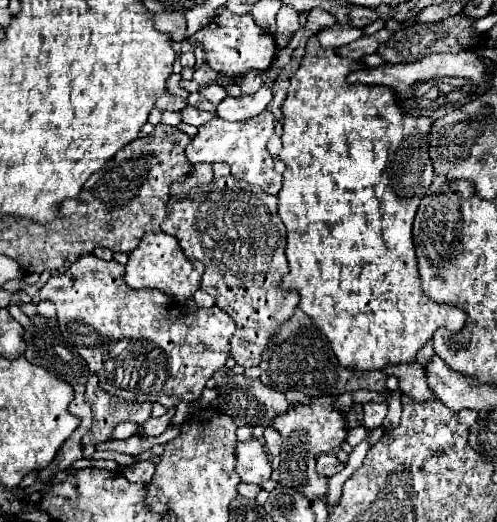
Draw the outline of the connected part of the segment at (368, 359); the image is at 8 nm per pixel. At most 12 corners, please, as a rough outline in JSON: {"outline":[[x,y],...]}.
{"outline":[[312,36],[282,104],[280,290],[354,372],[466,312],[412,246],[432,120]]}

